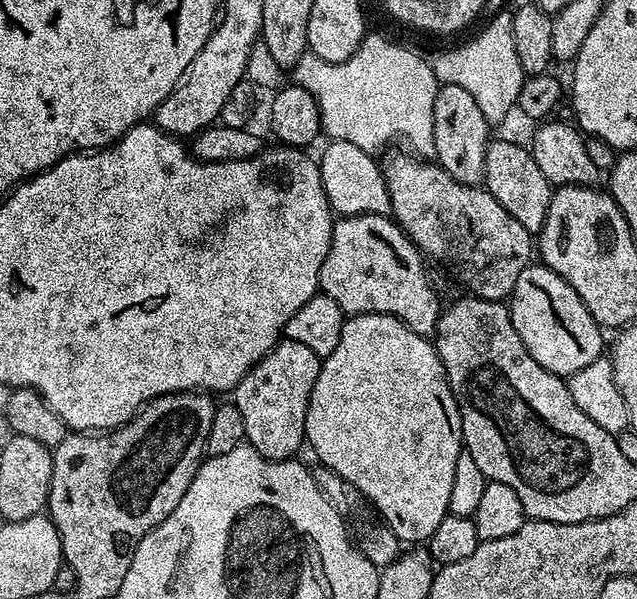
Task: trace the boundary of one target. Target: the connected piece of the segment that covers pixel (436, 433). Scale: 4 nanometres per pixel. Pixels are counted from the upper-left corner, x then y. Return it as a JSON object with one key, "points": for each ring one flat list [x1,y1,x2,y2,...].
{"points":[[354,314,344,319,342,336,334,352,326,356,320,363,318,380,314,384,314,392,310,392,310,404,306,408,306,428,304,436,307,445,312,445,316,458,321,467,332,470,342,480,350,483,357,495,366,497,372,501,372,506,384,517,383,525,392,529,391,533,404,544,424,544,429,536,442,524,442,520,448,515,450,504,450,488,454,488,454,467,458,464,458,456,464,450,464,437,462,436,462,424,460,423,460,409,454,400,454,392,448,383,448,374,444,371,442,360,438,356,435,345,425,335,418,332,410,332,406,324,402,324,394,316,389,314]]}

